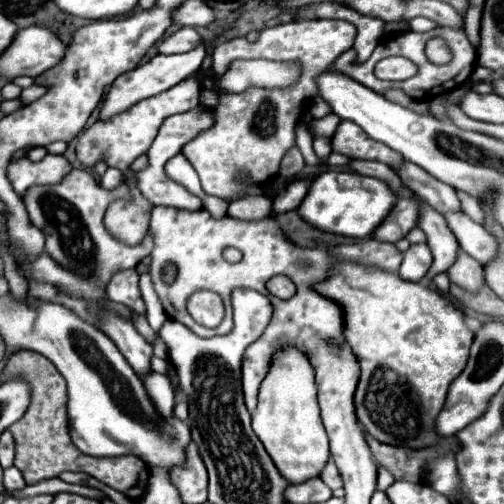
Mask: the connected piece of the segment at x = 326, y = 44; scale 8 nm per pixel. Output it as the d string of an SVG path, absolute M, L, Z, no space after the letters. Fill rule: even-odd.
M300 20L300 22L278 24L274 28L264 28L256 42L250 42L246 38L234 38L234 40L220 42L212 54L214 58L212 70L216 76L220 76L230 68L234 60L254 60L254 58L298 62L302 66L302 74L298 82L292 86L306 86L306 78L314 78L318 70L330 68L332 62L336 62L338 54L352 48L354 38L356 38L356 26L346 20L306 20L306 22Z

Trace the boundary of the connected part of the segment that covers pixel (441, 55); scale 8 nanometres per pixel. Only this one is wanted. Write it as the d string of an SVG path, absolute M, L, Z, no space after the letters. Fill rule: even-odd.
M442 40L438 42L430 42L426 46L426 56L432 60L432 62L448 62L450 60L450 52L446 48L446 44Z

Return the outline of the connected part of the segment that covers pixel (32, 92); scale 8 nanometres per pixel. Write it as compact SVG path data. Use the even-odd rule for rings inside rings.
M32 84L30 88L26 88L26 90L22 90L22 96L20 96L20 102L26 106L26 104L30 104L30 102L34 102L34 100L38 100L42 94L46 92L46 88L44 86L38 86L38 84Z

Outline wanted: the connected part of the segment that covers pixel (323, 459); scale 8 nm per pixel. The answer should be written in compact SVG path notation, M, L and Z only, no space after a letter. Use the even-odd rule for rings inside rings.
M280 350L280 354L276 354L270 372L260 386L258 406L252 414L252 428L280 476L290 484L302 484L322 474L330 456L328 436L320 422L314 370L308 358L298 350Z

